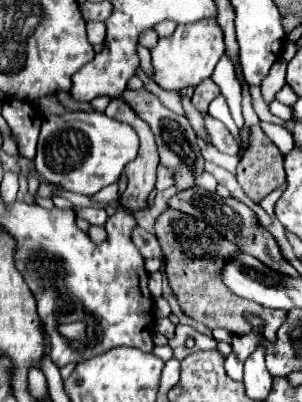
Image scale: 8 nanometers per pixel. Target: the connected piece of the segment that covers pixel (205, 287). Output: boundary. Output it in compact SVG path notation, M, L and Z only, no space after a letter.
M170 208L162 212L156 220L156 238L166 258L166 274L170 288L186 316L194 318L196 322L202 322L210 330L226 328L228 332L242 336L250 332L250 324L244 320L242 314L254 312L266 322L266 340L276 342L276 330L284 324L286 312L274 314L272 310L264 310L262 306L232 294L220 278L220 266L224 266L228 258L236 258L236 254L242 252L236 242L228 242L218 230L212 230L206 222L200 222L184 212Z

